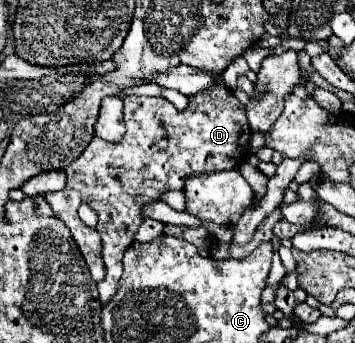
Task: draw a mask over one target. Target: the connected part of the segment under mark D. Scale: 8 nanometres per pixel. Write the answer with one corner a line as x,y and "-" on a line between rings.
210,87
200,95
192,95
190,105
184,111
178,111
164,97
124,97
124,123
126,135
120,143
106,143
104,139
94,137
82,151
82,155
66,167
66,187
80,191
82,201
90,205
98,215
96,231
102,237
102,259
106,265
106,277
98,283
102,303
108,303
108,299
112,299
112,295
116,293
122,275
122,257
132,245
138,227
144,223
142,209
160,201
160,195
164,195
166,191
184,189
184,181
192,173
214,173
240,167
248,157
252,135
248,129
246,107
226,87

